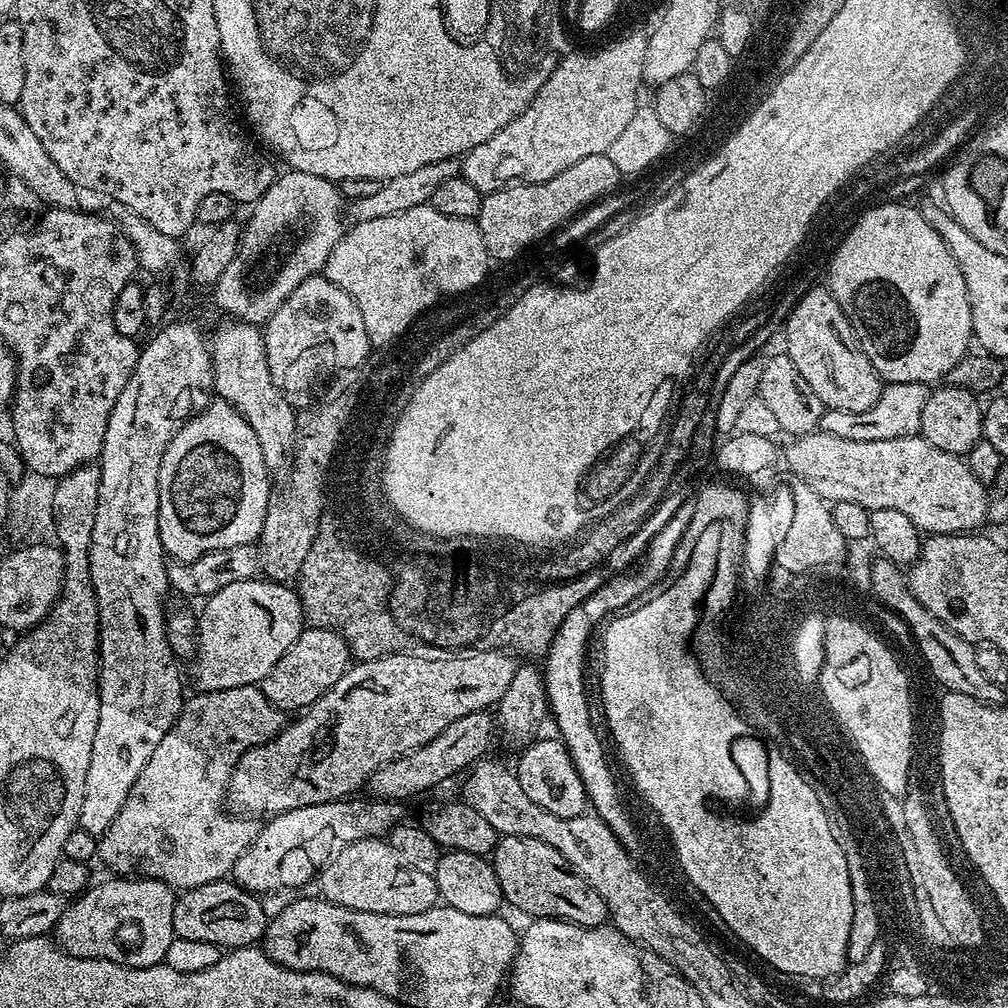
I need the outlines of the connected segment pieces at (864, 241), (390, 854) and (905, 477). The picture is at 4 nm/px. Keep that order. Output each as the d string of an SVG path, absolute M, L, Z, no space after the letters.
M880 204L877 208L869 207L862 214L860 229L850 228L844 235L844 239L835 248L826 267L826 287L832 293L833 298L842 306L846 318L852 323L856 331L856 338L860 342L861 350L870 358L874 370L880 375L881 381L897 384L898 382L914 382L915 384L931 385L949 375L953 366L965 356L969 355L968 343L973 343L972 335L972 311L970 310L970 298L966 290L966 282L962 278L962 270L958 270L958 262L946 250L946 242L932 229L930 222L926 222L923 211L919 207L911 208L908 204Z
M384 838L359 840L346 846L342 854L335 856L322 869L318 877L319 884L319 895L323 899L350 910L370 914L422 914L437 907L440 900L436 877L421 874L411 866L406 866L406 862L398 858L398 854Z
M814 431L808 436L797 436L787 441L788 445L783 445L782 460L788 463L788 468L793 473L795 479L802 480L809 484L823 500L832 504L838 502L858 502L858 506L869 510L899 510L901 514L906 514L906 518L910 518L910 522L914 522L914 526L920 529L921 533L931 534L934 536L955 536L957 534L968 534L981 523L982 525L988 518L988 497L989 489L982 482L978 482L978 478L974 478L974 474L970 474L970 466L967 459L954 454L946 454L946 450L938 450L938 446L930 446L930 442L926 442L923 436L917 434L915 436L899 436L898 438L886 438L885 440L875 440L874 442L854 442L850 438L838 438L838 434L826 434L822 431Z

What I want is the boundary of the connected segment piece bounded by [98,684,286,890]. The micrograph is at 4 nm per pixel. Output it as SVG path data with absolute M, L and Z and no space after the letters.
M254 684L238 686L230 690L218 690L217 692L197 691L195 695L192 697L189 695L185 699L184 707L180 709L178 718L170 726L162 738L162 742L158 742L158 747L155 748L154 754L150 754L150 762L146 762L146 766L142 766L142 774L138 774L134 786L130 786L130 794L126 794L126 802L122 802L122 810L118 810L118 818L114 818L114 822L110 822L108 829L98 838L98 860L101 860L112 871L109 873L115 874L117 877L157 880L163 884L170 885L174 890L187 890L198 886L206 886L215 880L231 877L232 868L238 862L238 858L242 858L242 854L246 854L246 850L254 842L254 838L258 838L262 827L261 821L256 821L259 819L253 818L248 814L233 814L226 807L228 783L236 764L242 758L242 754L246 754L248 748L276 739L281 728L285 727L285 713L274 707L266 696L262 694L259 686Z

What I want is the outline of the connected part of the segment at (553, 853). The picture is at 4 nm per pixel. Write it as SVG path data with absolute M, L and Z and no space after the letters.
M500 836L496 841L496 851L490 857L490 863L500 883L500 894L528 918L555 918L567 920L570 924L581 924L584 928L599 928L609 919L608 908L600 895L582 879L579 874L566 866L554 846L546 846L546 842L538 842L534 838L518 838L517 836Z

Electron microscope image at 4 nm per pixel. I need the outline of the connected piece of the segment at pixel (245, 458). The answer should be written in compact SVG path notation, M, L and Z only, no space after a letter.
M221 398L213 399L192 419L186 421L166 446L160 477L160 541L165 553L176 562L196 562L210 550L230 546L256 544L267 522L270 469L264 461L258 434L233 404Z

